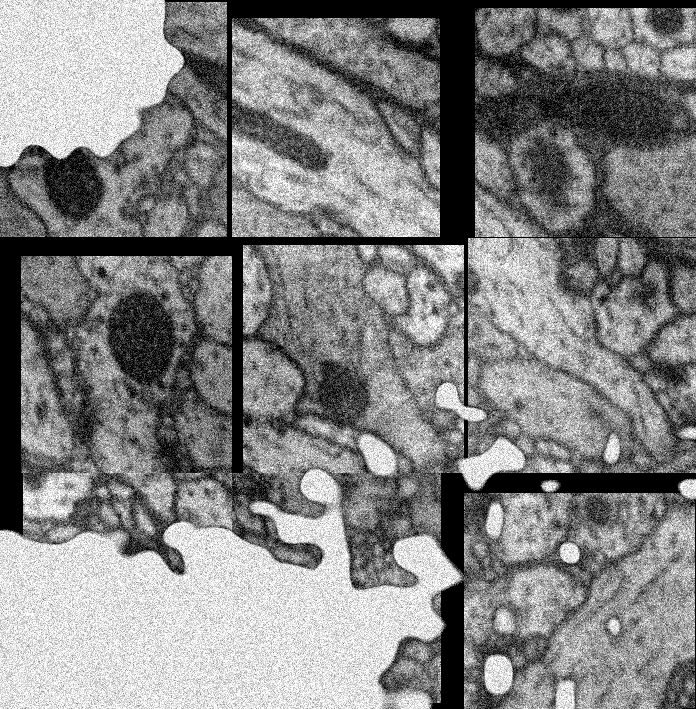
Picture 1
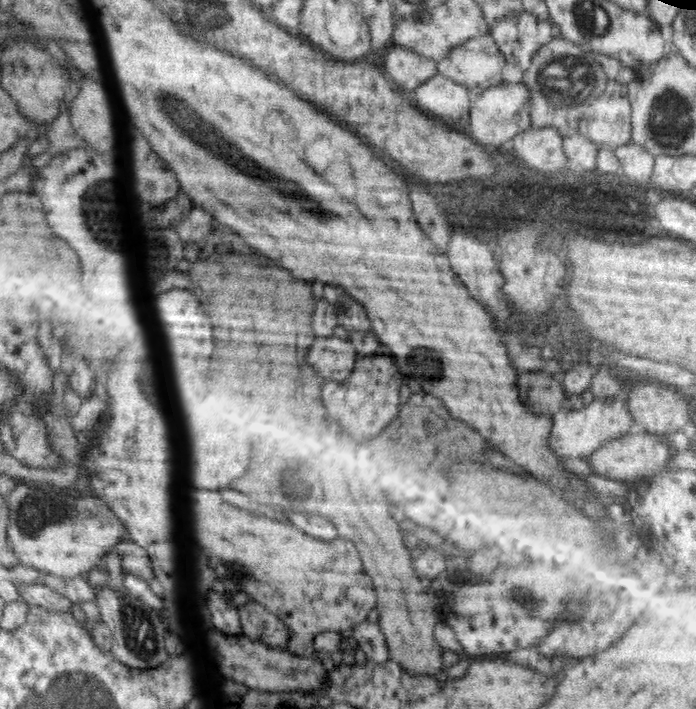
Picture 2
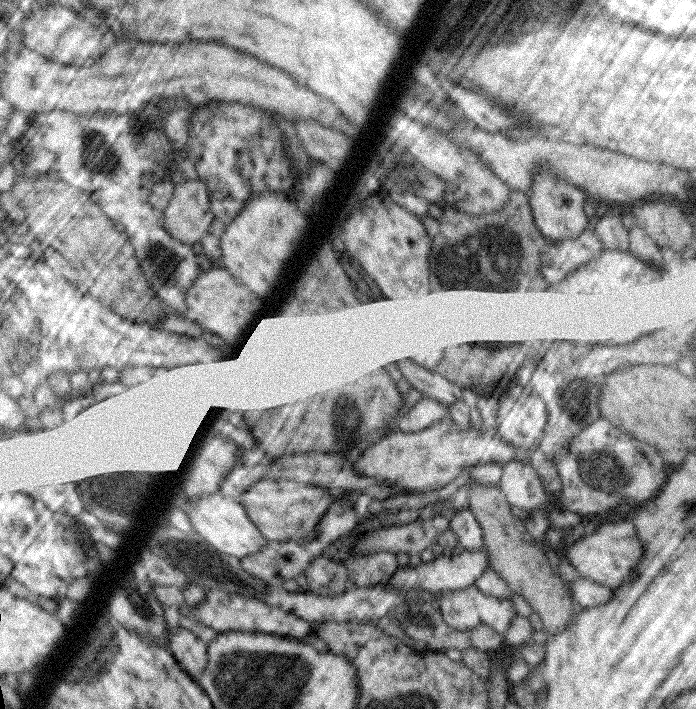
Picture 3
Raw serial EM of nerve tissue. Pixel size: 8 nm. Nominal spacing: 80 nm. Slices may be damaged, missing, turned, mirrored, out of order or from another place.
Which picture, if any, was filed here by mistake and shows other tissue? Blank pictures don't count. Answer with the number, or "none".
none

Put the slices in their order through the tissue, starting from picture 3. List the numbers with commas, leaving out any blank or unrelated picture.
3, 2, 1

